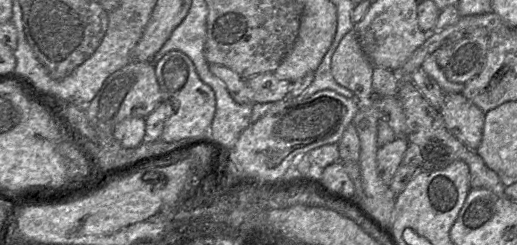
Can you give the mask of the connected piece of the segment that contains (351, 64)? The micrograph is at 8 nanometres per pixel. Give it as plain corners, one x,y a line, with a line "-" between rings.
355,29
348,32
340,41
331,59
331,73
335,81
352,91
354,98
361,104
373,104
373,98
376,97
372,87
372,75
374,65
363,52
359,43

